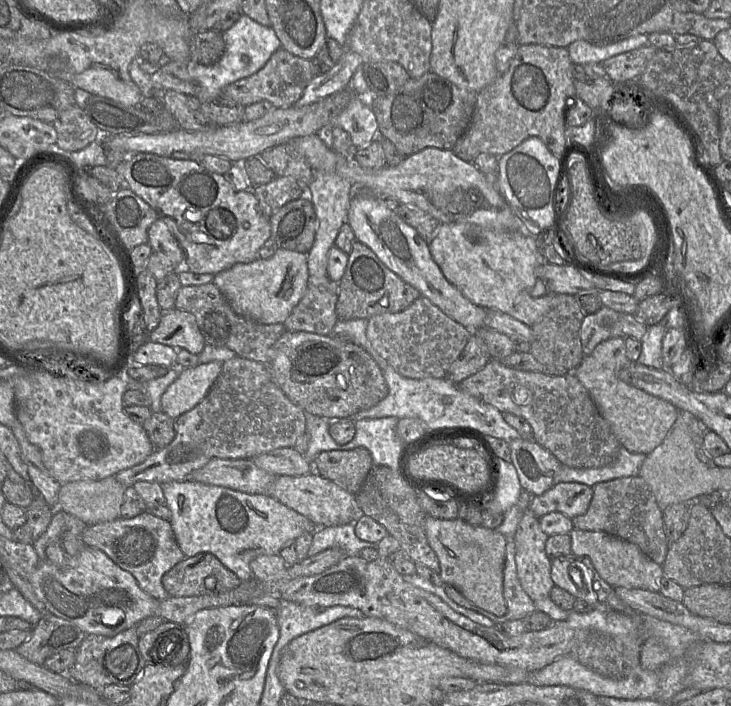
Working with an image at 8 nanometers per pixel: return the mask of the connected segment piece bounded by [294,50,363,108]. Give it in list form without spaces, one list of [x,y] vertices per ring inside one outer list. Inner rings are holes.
[[[346,50],[340,60],[326,73],[314,76],[295,107],[316,103],[349,87],[351,78],[363,61],[359,54]]]

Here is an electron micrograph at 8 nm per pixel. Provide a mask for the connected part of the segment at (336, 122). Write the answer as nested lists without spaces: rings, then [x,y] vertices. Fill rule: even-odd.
[[[353,96],[348,104],[332,119],[331,126],[344,129],[351,137],[355,149],[378,139],[378,123],[371,107],[358,96]]]

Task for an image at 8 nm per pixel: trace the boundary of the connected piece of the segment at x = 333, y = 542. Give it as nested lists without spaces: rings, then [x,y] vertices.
[[[354,523],[339,526],[318,527],[313,533],[308,557],[321,553],[329,548],[340,548],[345,556],[359,555],[364,548],[373,548],[371,542],[366,542],[355,534]]]

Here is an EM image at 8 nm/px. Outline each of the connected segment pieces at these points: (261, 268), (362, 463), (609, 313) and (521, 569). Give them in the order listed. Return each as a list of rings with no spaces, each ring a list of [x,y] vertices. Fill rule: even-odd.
[[[278,248],[268,259],[257,258],[219,272],[214,276],[213,284],[238,315],[260,324],[284,323],[306,292],[309,279],[307,259],[308,254]]]
[[[362,447],[322,451],[315,459],[318,475],[356,494],[373,467],[370,452]]]
[[[602,306],[596,313],[585,315],[583,318],[580,327],[583,355],[591,354],[599,343],[620,336],[620,313]]]
[[[527,509],[514,537],[515,562],[521,586],[533,601],[550,597],[555,585],[551,578],[551,560],[545,551],[548,537],[540,527],[539,518]]]

